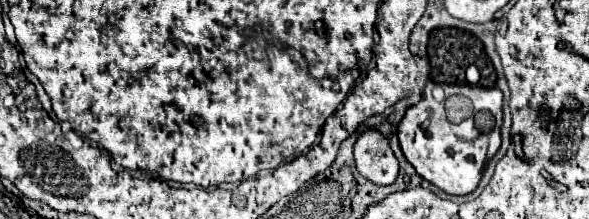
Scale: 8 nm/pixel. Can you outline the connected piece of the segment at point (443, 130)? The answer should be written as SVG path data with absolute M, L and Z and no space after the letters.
M456 85L456 93L466 95L474 103L474 111L490 111L496 119L496 127L490 133L480 133L474 127L472 119L462 121L460 125L452 125L446 121L444 105L440 105L432 93L424 93L424 99L412 107L408 107L404 119L398 125L398 139L402 153L406 159L414 165L420 177L436 185L448 195L468 195L472 193L482 177L482 171L486 163L496 155L500 149L500 125L502 125L502 91L500 89L480 89L480 87L468 87L468 91L462 91L460 85Z

